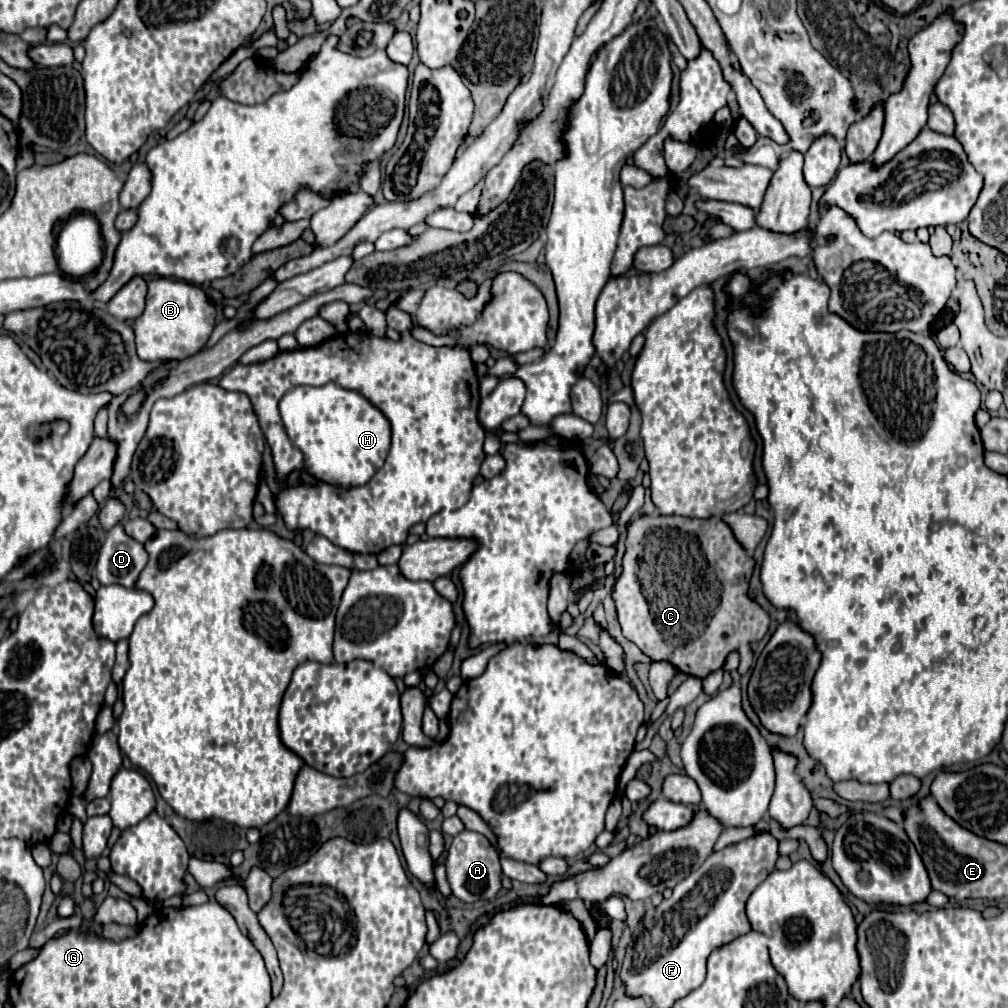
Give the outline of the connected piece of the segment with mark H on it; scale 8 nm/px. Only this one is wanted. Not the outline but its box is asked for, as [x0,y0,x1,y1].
[280,383,390,487]

